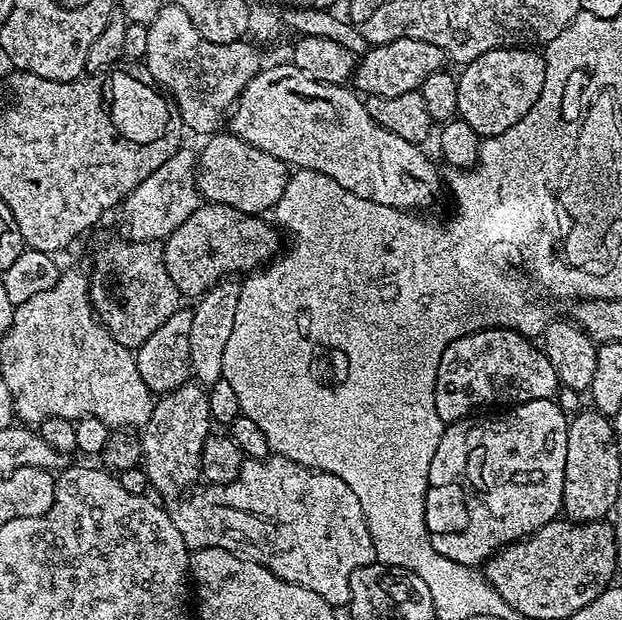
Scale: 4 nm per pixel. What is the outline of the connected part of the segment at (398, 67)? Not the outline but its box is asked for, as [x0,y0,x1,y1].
[354,38,445,98]

